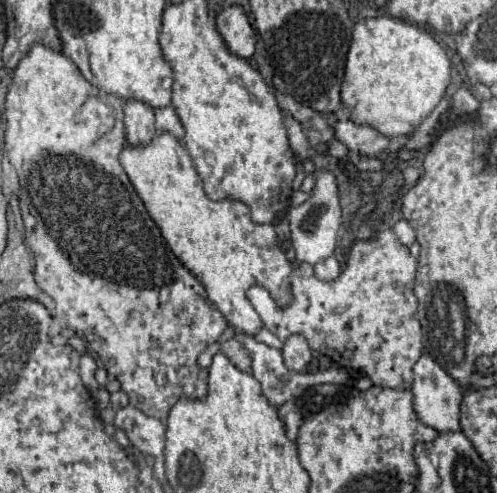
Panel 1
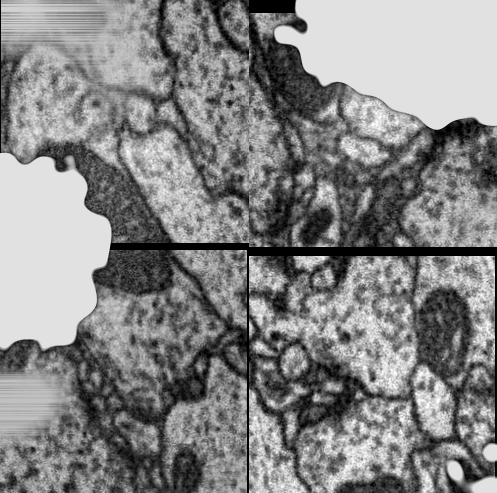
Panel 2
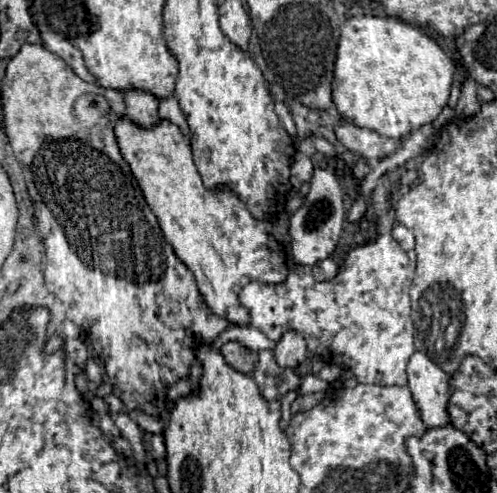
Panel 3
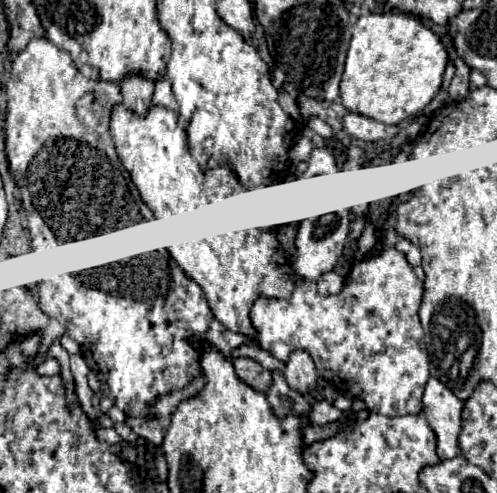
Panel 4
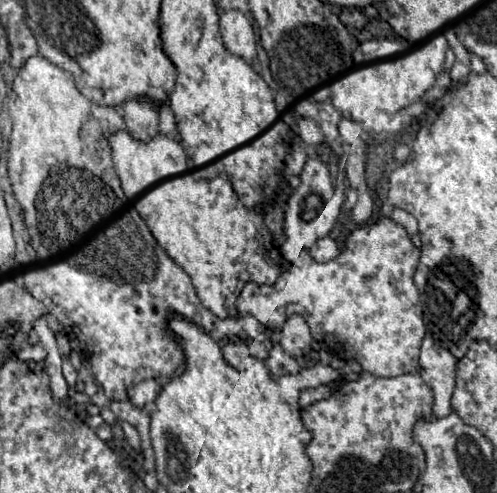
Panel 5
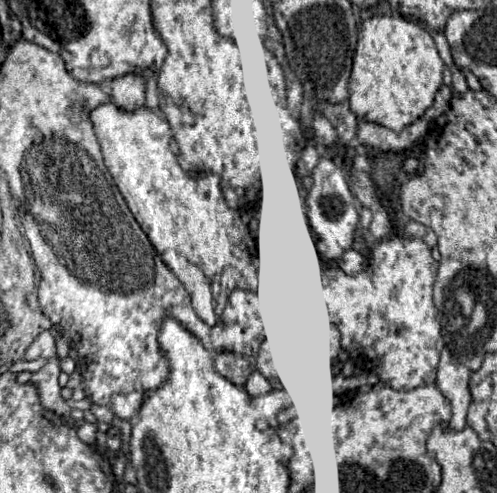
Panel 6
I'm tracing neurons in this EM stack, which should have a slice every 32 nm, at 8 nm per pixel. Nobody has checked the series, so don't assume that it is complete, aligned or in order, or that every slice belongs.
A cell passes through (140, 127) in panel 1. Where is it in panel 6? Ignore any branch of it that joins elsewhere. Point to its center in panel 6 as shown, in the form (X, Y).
(129, 90)

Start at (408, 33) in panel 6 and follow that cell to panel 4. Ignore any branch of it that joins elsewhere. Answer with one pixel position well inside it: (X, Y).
(394, 68)

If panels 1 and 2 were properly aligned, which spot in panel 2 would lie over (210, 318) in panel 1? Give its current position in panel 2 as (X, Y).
(208, 321)

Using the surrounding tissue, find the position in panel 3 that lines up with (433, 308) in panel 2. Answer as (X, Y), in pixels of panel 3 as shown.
(428, 301)

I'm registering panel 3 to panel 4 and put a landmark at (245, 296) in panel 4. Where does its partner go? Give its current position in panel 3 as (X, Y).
(234, 280)

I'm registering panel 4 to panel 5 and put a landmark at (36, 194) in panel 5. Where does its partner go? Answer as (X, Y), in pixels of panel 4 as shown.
(31, 161)

